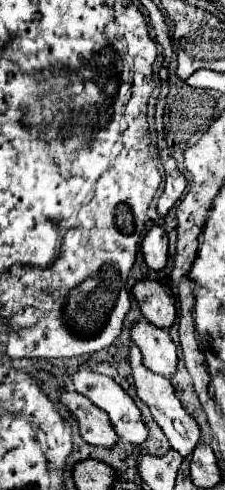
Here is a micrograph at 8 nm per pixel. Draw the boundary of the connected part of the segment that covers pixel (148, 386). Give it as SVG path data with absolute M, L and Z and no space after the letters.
M131 344L129 348L129 364L131 364L131 374L133 374L133 380L135 380L135 390L137 390L137 396L141 402L145 402L155 418L155 422L159 424L159 428L165 432L165 436L169 438L169 444L173 450L177 450L181 456L189 456L191 450L197 446L199 442L199 428L197 428L197 422L185 412L185 408L181 406L179 398L175 396L175 390L169 382L169 378L165 376L159 376L159 374L153 374L149 372L143 362L141 362L141 352L135 344Z

